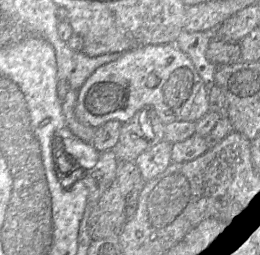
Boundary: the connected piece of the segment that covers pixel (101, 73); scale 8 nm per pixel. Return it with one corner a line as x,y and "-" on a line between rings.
174,43
131,49
117,60
97,68
78,90
74,113
79,122
97,129
111,120
125,123
142,109
151,109
164,125
182,120
196,122
209,111
208,86
197,73
190,58

